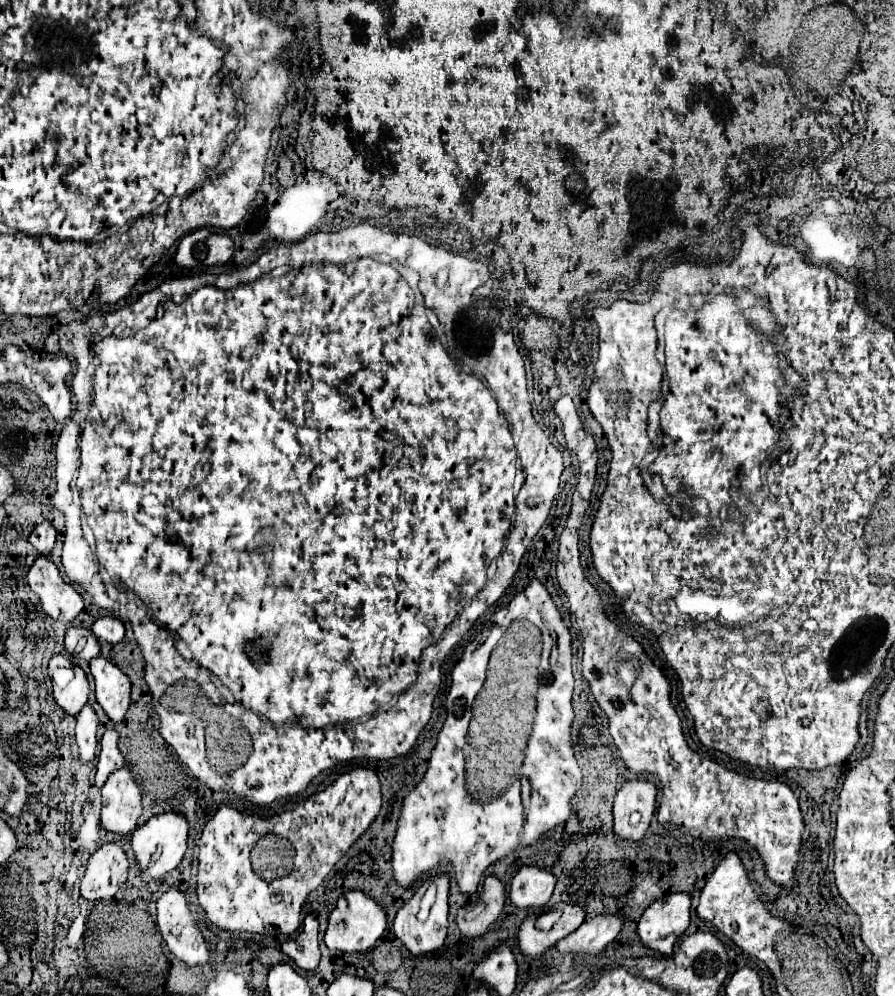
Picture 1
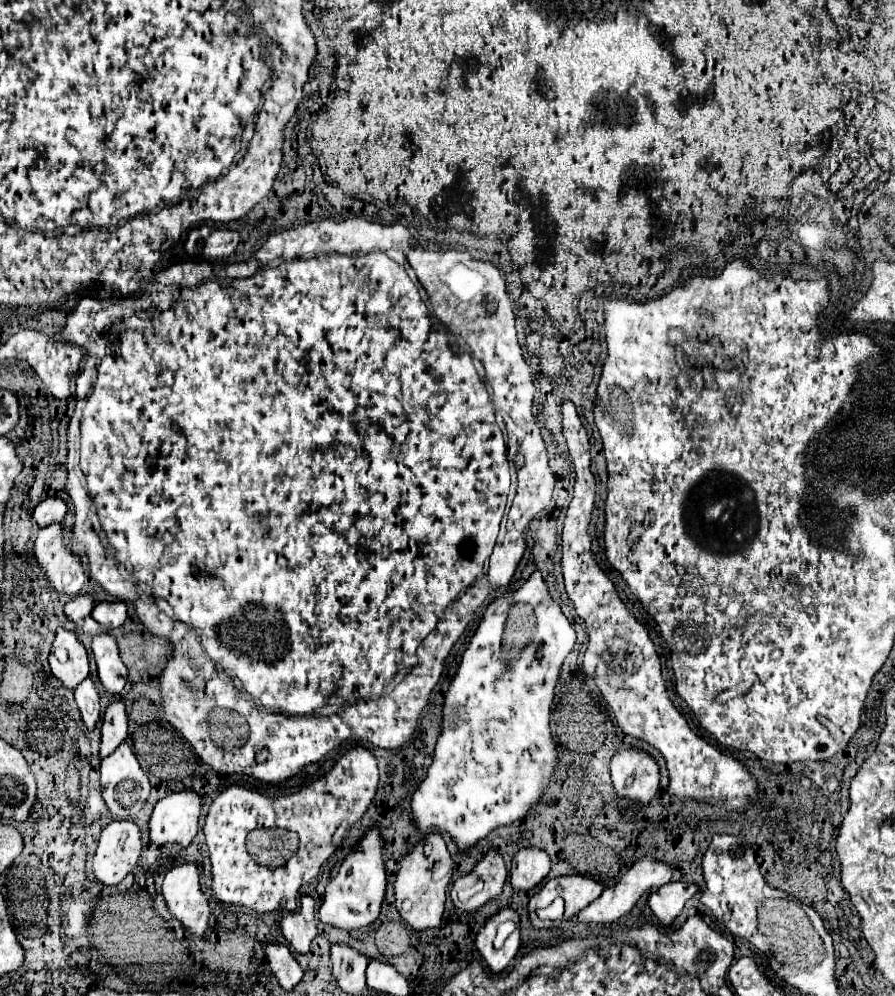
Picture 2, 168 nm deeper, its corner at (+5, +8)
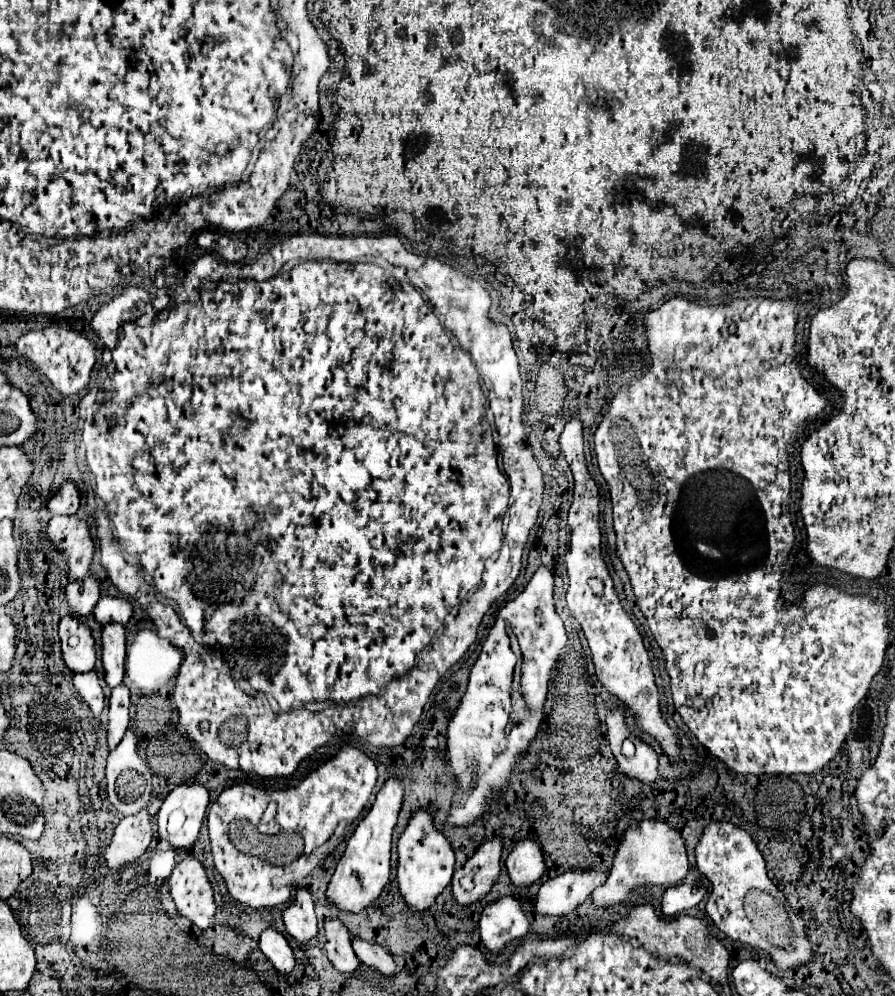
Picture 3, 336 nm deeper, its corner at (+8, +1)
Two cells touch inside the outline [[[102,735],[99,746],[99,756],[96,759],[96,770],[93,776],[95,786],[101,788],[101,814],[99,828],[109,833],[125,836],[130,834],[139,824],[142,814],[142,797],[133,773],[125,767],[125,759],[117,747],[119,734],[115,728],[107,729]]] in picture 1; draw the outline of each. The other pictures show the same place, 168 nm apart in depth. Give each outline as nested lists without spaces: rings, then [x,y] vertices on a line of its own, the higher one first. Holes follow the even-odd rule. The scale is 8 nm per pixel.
[[[113,727],[107,730],[99,742],[100,754],[96,759],[96,770],[93,776],[93,782],[99,788],[103,787],[110,774],[125,766],[125,759],[117,747],[119,734]]]
[[[122,768],[110,774],[101,787],[101,814],[99,828],[125,836],[139,824],[142,797],[133,773]]]

